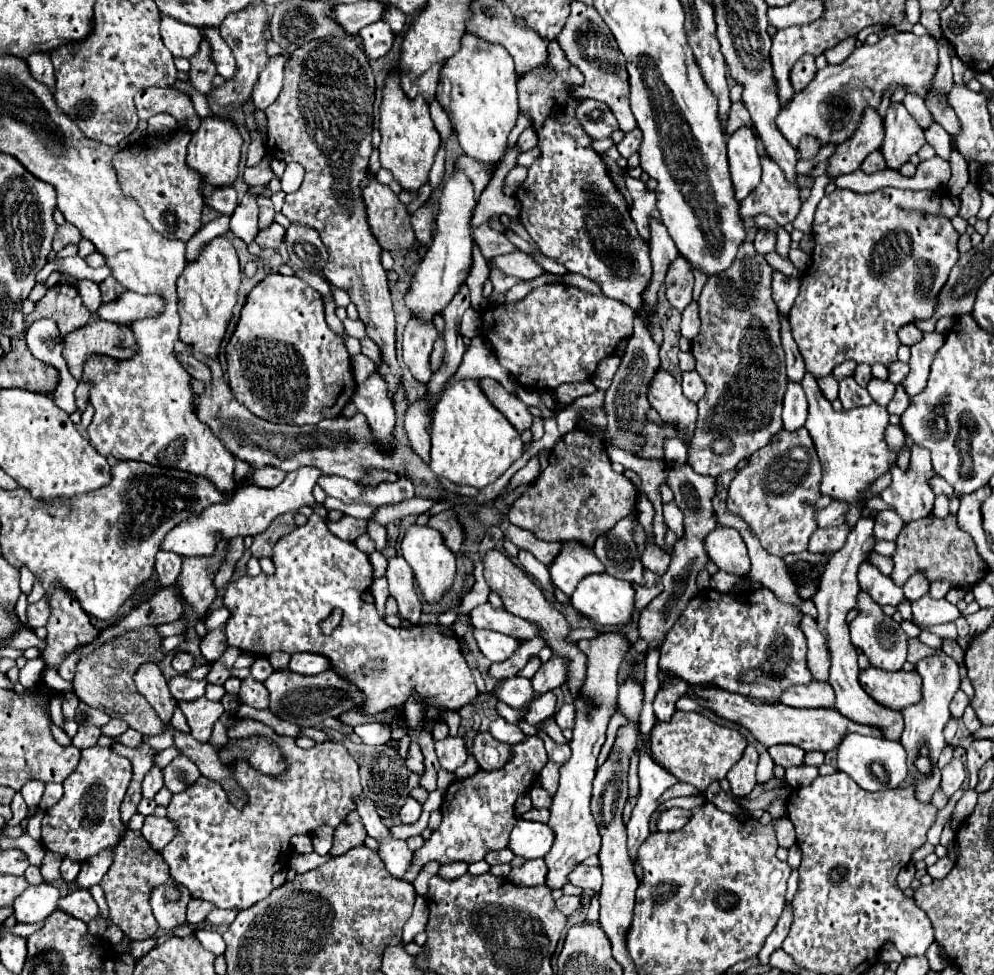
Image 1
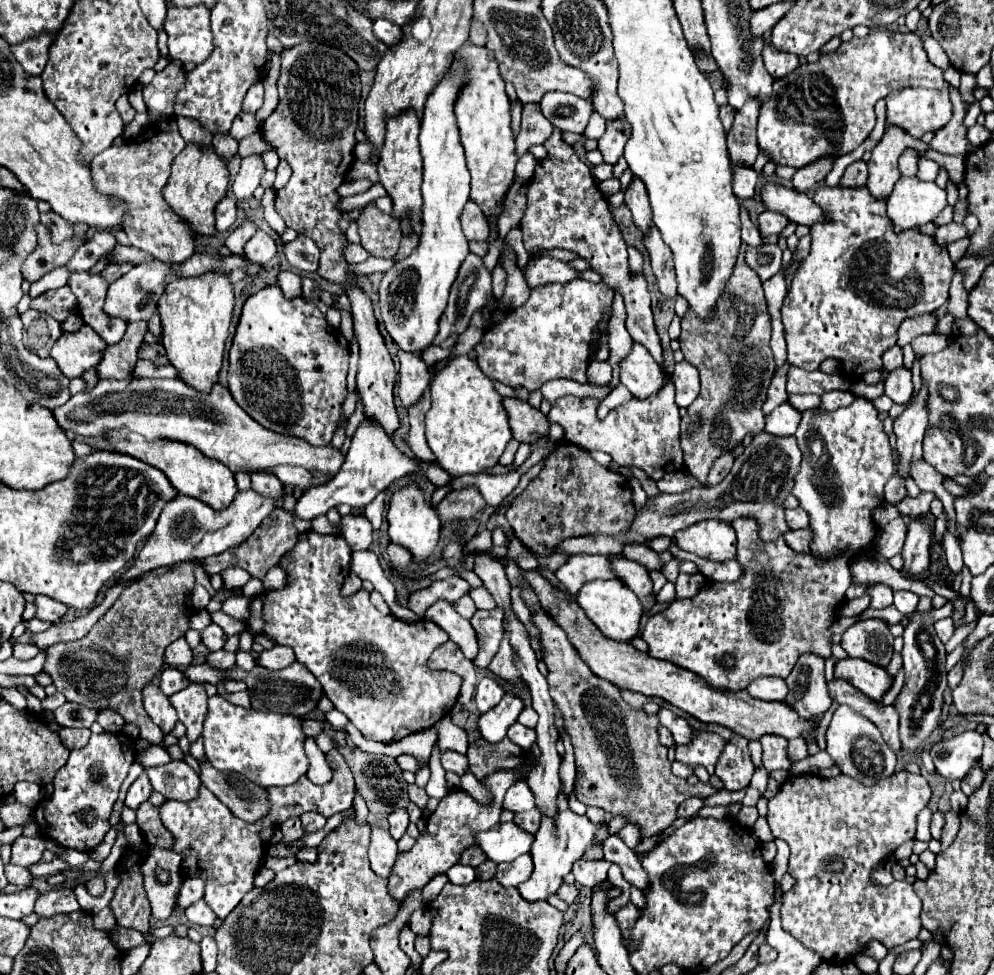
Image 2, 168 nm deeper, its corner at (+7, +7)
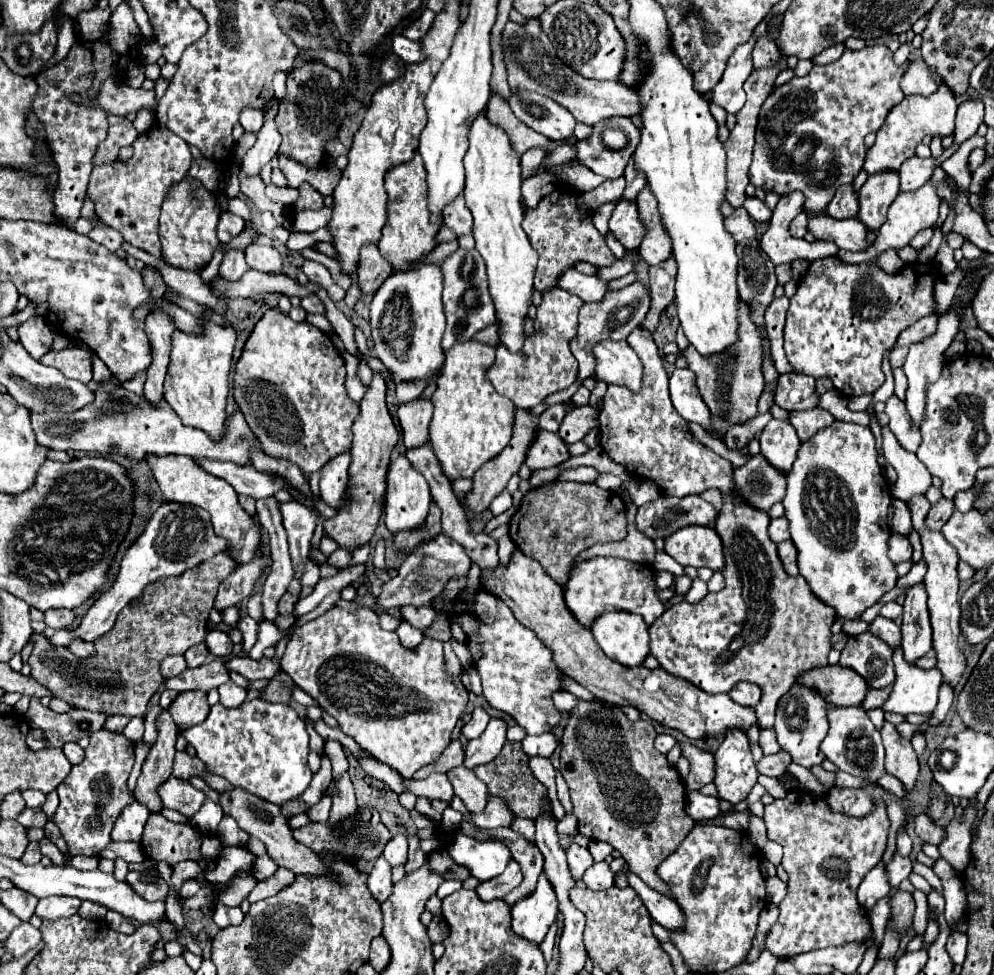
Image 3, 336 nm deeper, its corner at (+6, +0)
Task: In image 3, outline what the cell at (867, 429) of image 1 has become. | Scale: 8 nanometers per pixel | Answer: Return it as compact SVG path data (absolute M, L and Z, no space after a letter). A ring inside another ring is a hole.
M835 421L827 429L821 429L809 443L801 445L793 471L787 475L785 517L789 521L791 541L797 547L799 573L807 579L817 599L833 607L841 619L855 619L895 587L897 571L887 555L887 541L891 537L887 521L889 505L889 483L877 463L875 437L869 427Z

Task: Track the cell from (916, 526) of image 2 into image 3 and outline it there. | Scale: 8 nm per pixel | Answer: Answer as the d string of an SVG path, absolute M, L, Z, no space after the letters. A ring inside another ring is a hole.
M941 497L935 505L931 505L931 511L929 511L929 527L941 531L941 523L945 523L945 519L949 519L949 515L955 511L955 503L951 499L945 499Z

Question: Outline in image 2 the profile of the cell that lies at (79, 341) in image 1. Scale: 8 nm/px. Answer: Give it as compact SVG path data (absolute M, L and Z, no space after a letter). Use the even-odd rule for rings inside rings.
M86 324L76 332L64 332L50 350L66 378L80 378L86 370L98 366L106 350L104 340Z

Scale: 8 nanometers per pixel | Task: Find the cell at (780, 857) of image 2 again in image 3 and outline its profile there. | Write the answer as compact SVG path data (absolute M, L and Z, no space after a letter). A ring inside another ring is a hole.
M767 841L767 843L765 843L765 847L763 847L761 851L763 851L763 857L765 857L767 861L771 861L773 865L779 865L779 863L781 863L781 857L783 857L783 849L781 849L781 845L779 845L779 843Z

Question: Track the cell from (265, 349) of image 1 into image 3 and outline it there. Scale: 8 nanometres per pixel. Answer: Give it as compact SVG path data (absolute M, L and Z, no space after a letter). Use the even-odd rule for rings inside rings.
M269 309L249 335L235 367L233 399L245 415L261 449L269 457L295 463L303 475L319 471L327 461L351 449L351 425L359 415L359 405L347 397L343 357L321 329L305 321L295 323L279 309Z

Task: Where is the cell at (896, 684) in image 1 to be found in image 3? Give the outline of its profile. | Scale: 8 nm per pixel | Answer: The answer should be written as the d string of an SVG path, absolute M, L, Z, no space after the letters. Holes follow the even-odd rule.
M827 665L797 675L797 683L815 689L827 703L835 707L861 705L869 687L861 675L841 665Z

